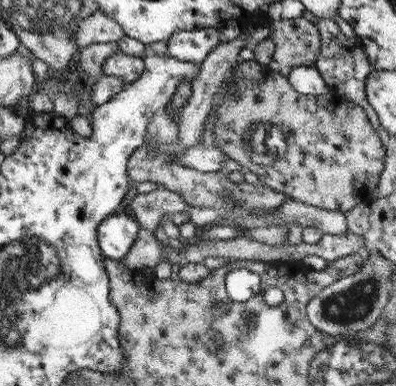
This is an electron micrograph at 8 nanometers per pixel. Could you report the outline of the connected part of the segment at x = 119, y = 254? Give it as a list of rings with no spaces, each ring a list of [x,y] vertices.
[[[129,213],[114,214],[98,226],[98,242],[106,258],[124,260],[138,238],[141,224]]]

